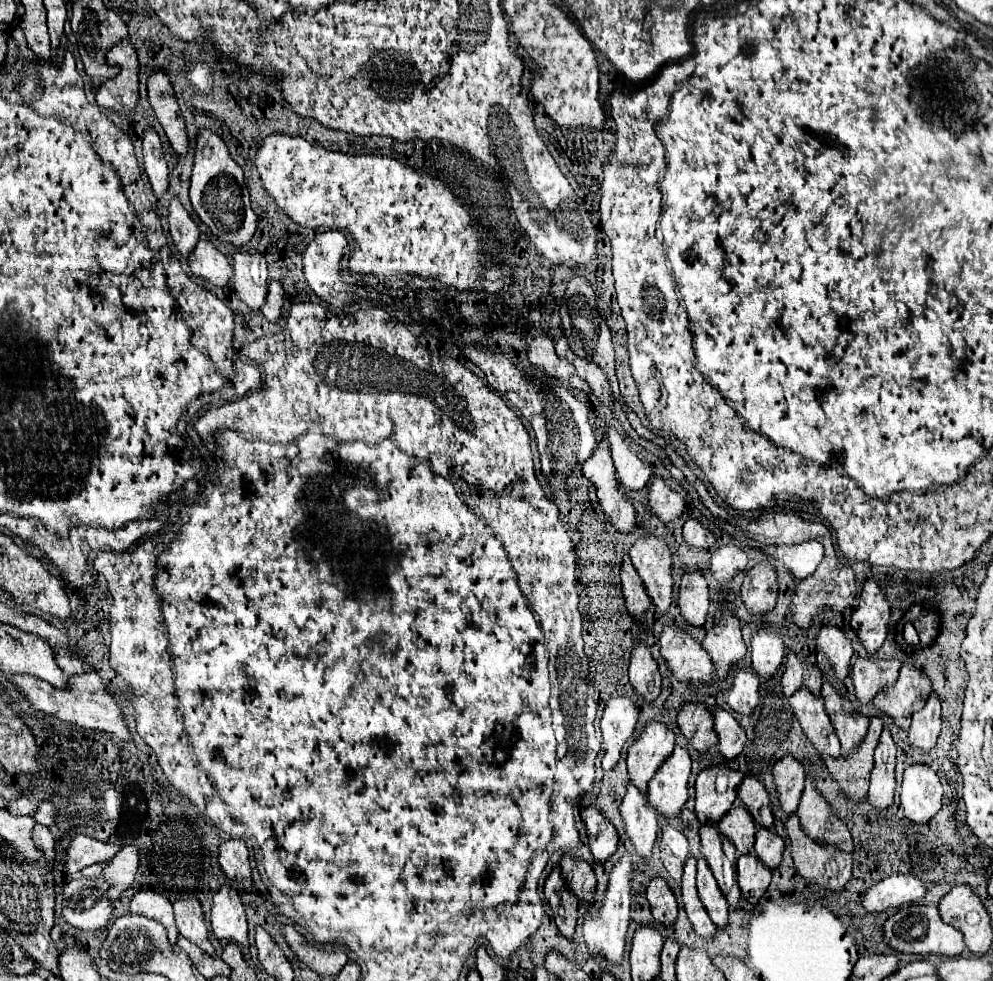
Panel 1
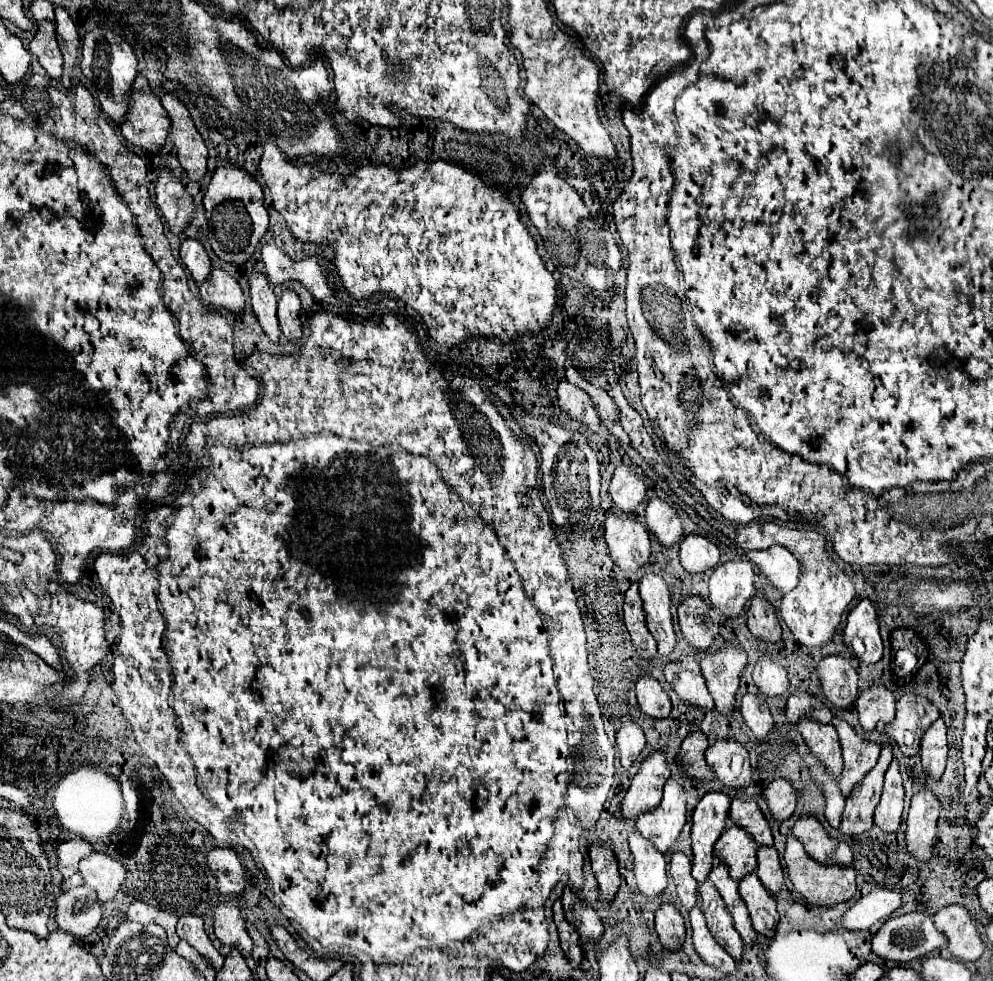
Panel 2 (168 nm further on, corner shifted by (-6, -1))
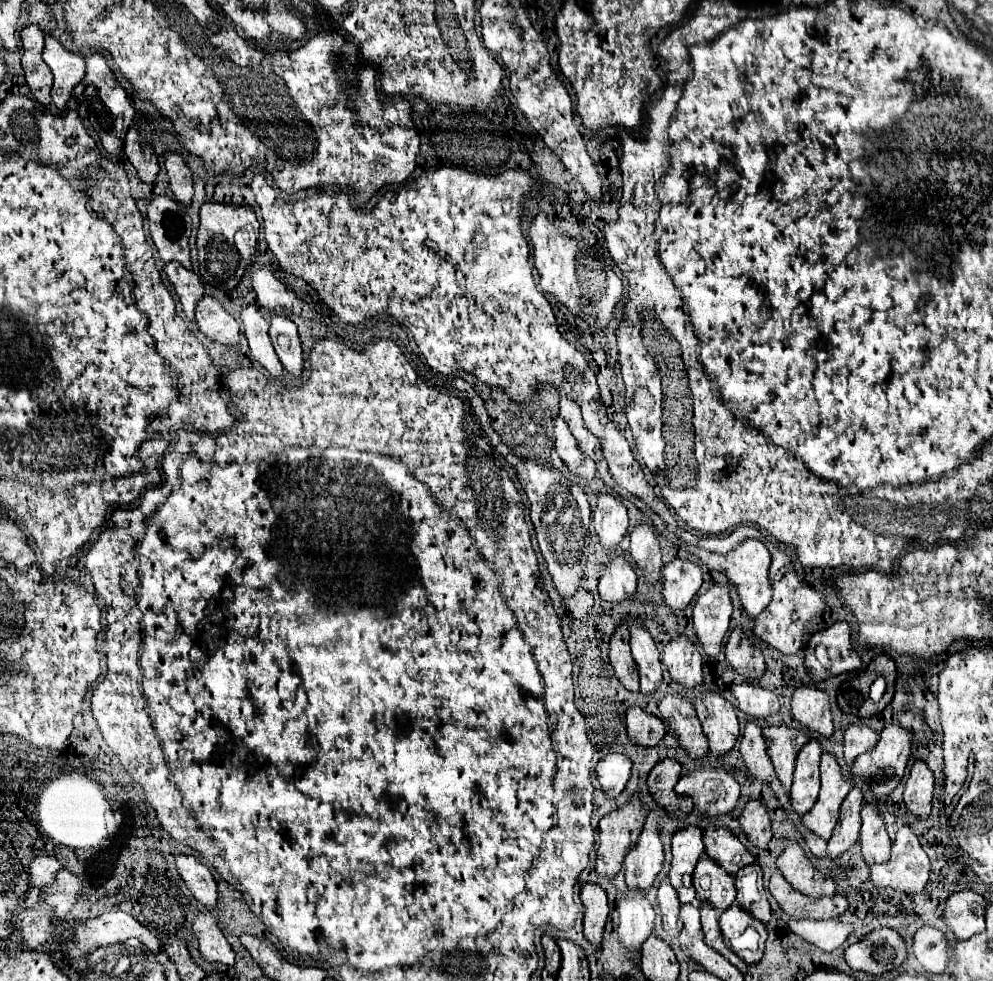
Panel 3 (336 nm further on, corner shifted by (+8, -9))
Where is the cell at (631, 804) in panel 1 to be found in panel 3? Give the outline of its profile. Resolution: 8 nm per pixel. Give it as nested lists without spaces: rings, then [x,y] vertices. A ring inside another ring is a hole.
[[[636,890],[620,902],[618,938],[626,948],[628,960],[640,964],[642,944],[654,934],[654,910],[646,900],[646,892]]]

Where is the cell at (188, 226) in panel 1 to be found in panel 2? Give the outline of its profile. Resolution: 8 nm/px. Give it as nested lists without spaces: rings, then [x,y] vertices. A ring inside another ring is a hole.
[[[186,238],[180,246],[180,258],[196,282],[202,282],[210,274],[210,258],[198,240]]]

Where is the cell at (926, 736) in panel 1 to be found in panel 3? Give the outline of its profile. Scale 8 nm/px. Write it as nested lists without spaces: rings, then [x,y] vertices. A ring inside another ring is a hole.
[[[916,760],[904,790],[904,804],[914,818],[928,818],[930,804],[932,804],[932,790],[934,790],[934,776],[922,760]]]

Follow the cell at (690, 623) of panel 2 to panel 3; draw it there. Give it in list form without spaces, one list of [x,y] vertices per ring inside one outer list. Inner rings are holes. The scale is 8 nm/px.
[[[676,636],[670,644],[666,644],[662,664],[674,682],[680,682],[686,688],[694,688],[704,682],[700,658],[702,656],[698,648],[686,636]]]

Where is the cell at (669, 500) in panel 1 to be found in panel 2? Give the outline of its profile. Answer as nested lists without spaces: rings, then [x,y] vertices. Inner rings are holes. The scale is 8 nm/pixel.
[[[654,496],[648,502],[648,508],[646,508],[646,528],[664,546],[676,544],[682,538],[682,534],[684,534],[678,510],[674,506],[670,506],[666,500],[658,498],[658,496]]]

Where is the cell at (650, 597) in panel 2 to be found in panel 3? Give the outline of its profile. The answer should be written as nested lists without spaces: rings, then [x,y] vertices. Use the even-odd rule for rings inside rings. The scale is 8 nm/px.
[[[638,622],[630,624],[630,646],[632,646],[632,658],[640,674],[640,692],[644,696],[654,694],[662,682],[660,654],[652,636]]]

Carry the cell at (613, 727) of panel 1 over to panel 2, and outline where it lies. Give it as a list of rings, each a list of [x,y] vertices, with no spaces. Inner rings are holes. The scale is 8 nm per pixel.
[[[622,720],[618,732],[616,732],[616,746],[620,752],[620,764],[628,770],[632,762],[638,758],[638,754],[644,750],[646,738],[640,726],[634,720]]]

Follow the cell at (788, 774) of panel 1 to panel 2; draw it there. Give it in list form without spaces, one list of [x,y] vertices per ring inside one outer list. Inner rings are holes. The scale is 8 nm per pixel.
[[[784,778],[772,780],[766,786],[764,796],[768,800],[768,806],[770,806],[770,812],[774,814],[774,818],[788,820],[794,814],[798,794],[796,794],[796,788],[792,786],[792,782],[784,782]]]

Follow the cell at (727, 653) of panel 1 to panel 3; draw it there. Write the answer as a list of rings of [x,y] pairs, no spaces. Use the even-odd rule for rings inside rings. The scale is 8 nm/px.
[[[708,692],[696,702],[696,714],[702,722],[702,730],[708,738],[708,754],[722,756],[734,748],[736,738],[740,736],[740,726],[736,710],[722,696]]]

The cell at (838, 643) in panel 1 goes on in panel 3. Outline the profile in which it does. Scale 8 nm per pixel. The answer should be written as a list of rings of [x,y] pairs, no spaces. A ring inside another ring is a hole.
[[[798,688],[792,696],[792,716],[812,732],[830,738],[834,732],[828,694],[818,688]]]

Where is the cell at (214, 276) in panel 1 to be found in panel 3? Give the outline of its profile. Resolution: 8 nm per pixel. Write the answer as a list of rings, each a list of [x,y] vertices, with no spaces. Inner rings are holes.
[[[204,296],[196,306],[196,324],[198,330],[212,342],[220,342],[224,346],[234,346],[240,340],[238,322],[222,308],[216,298]]]

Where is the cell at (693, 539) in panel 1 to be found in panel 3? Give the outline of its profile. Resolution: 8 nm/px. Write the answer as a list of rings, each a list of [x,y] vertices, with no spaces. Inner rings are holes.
[[[676,558],[662,570],[664,586],[662,586],[662,598],[670,612],[684,610],[694,596],[698,594],[702,586],[702,572],[696,564],[690,560]]]

